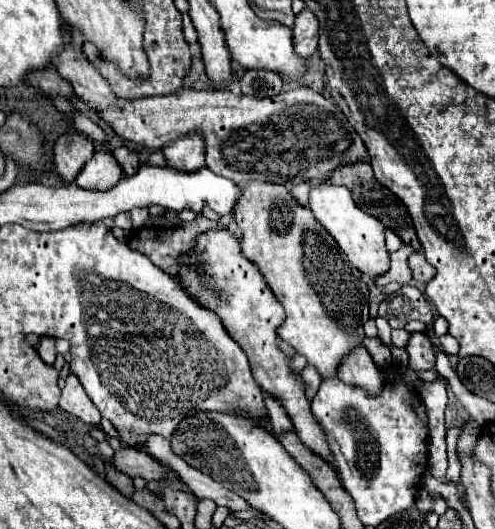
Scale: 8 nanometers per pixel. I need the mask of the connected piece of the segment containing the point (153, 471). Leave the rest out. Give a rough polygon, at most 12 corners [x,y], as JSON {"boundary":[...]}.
{"boundary":[[119,449],[111,465],[131,479],[167,477],[143,449]]}

